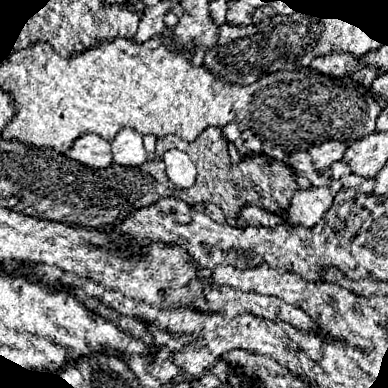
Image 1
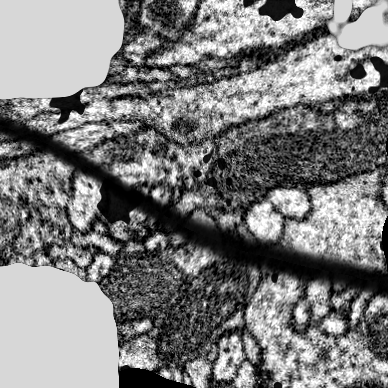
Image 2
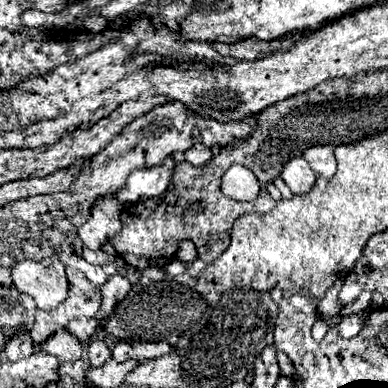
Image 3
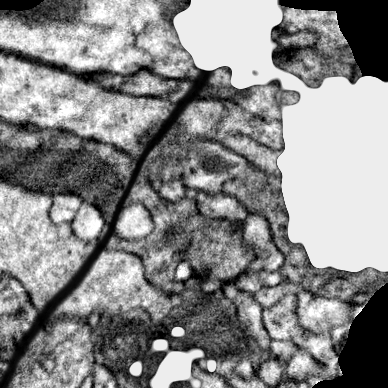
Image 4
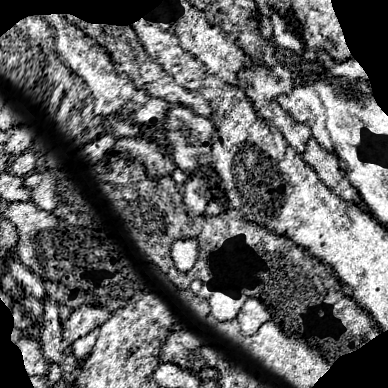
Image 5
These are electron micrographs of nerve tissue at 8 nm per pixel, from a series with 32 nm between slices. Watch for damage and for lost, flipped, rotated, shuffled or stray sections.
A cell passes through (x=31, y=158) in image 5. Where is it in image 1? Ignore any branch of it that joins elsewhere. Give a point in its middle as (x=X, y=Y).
(x=382, y=85)

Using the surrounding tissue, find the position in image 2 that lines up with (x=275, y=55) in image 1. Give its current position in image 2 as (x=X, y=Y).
(x=185, y=317)

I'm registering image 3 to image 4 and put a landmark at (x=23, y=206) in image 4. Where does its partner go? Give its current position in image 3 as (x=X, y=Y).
(x=361, y=156)

